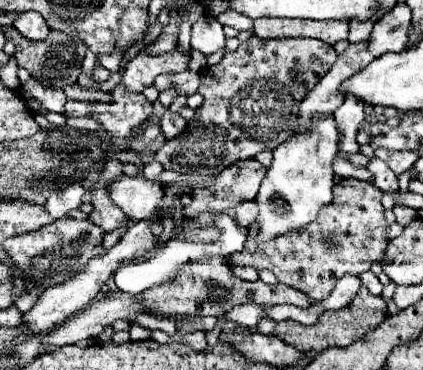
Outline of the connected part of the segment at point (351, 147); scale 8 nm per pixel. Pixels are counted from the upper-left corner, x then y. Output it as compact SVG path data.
M346 97L346 101L338 107L338 111L334 111L334 119L336 119L336 127L340 133L340 141L338 141L338 149L342 153L342 157L350 157L354 153L358 153L358 143L356 143L356 133L360 123L366 117L366 107L358 105L358 101L354 101L354 97Z

